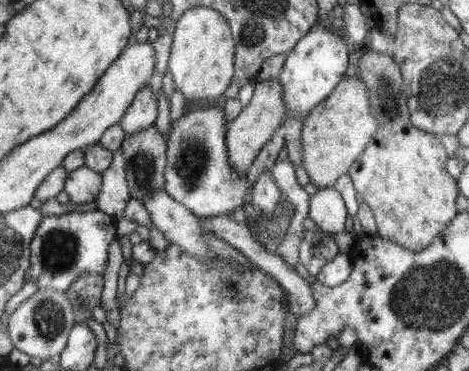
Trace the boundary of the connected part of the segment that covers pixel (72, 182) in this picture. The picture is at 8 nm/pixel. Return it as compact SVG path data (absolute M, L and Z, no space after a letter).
M83 166L69 173L65 181L65 191L75 203L92 202L99 195L102 180L102 175Z

